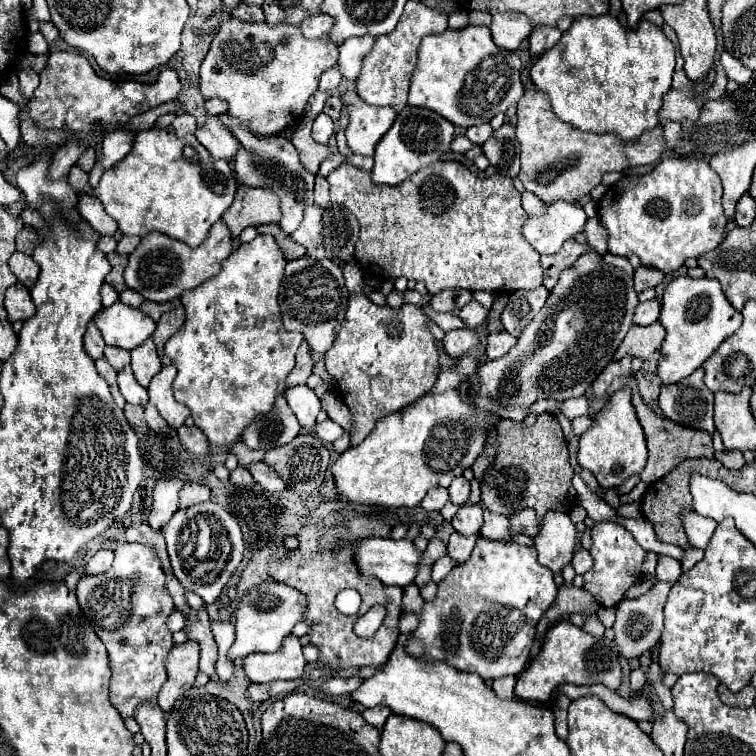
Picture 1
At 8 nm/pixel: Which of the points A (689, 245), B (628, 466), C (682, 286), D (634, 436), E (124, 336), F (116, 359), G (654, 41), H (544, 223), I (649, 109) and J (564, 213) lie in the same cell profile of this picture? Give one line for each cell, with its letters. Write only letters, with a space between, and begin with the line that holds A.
A
B D
C
E
F
G I
H J

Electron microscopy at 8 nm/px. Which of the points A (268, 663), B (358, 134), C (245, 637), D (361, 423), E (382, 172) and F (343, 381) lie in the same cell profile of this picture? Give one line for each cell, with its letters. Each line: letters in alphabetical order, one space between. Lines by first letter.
A
B
C
D F
E

